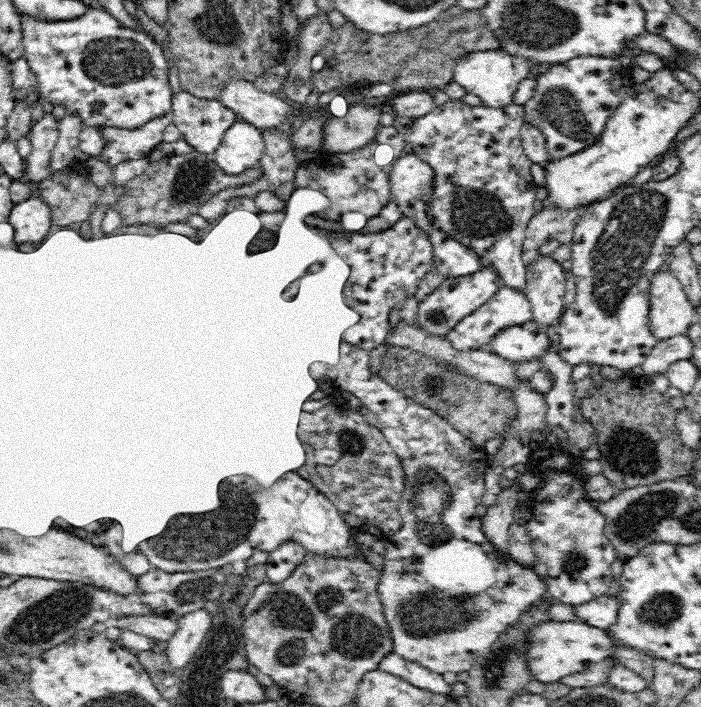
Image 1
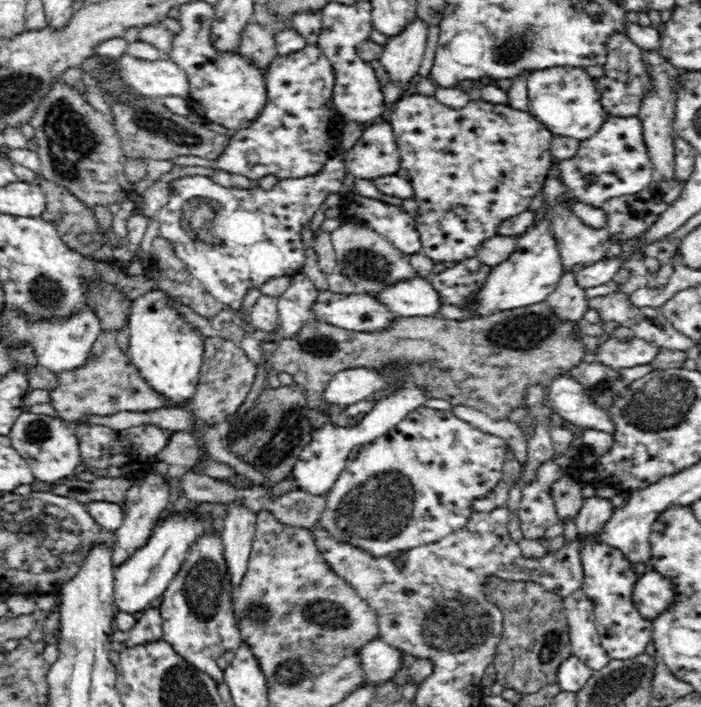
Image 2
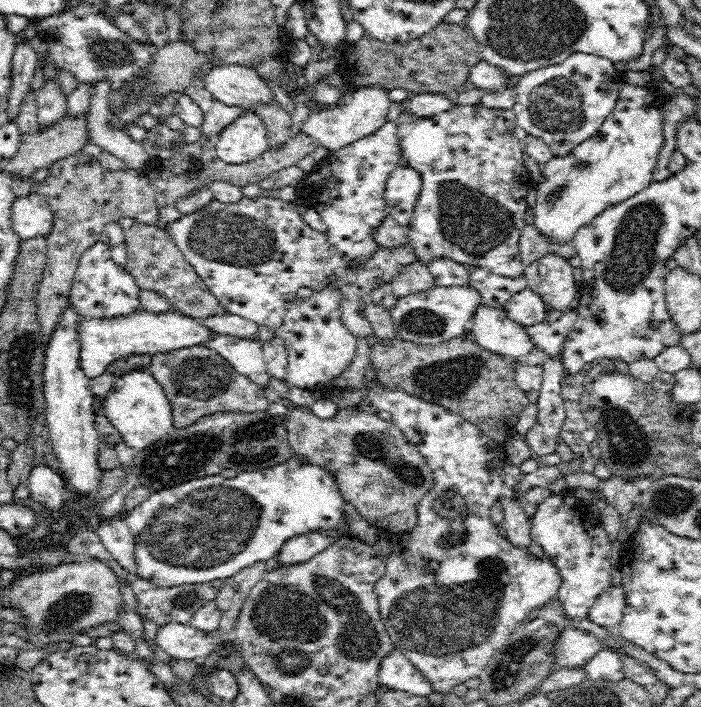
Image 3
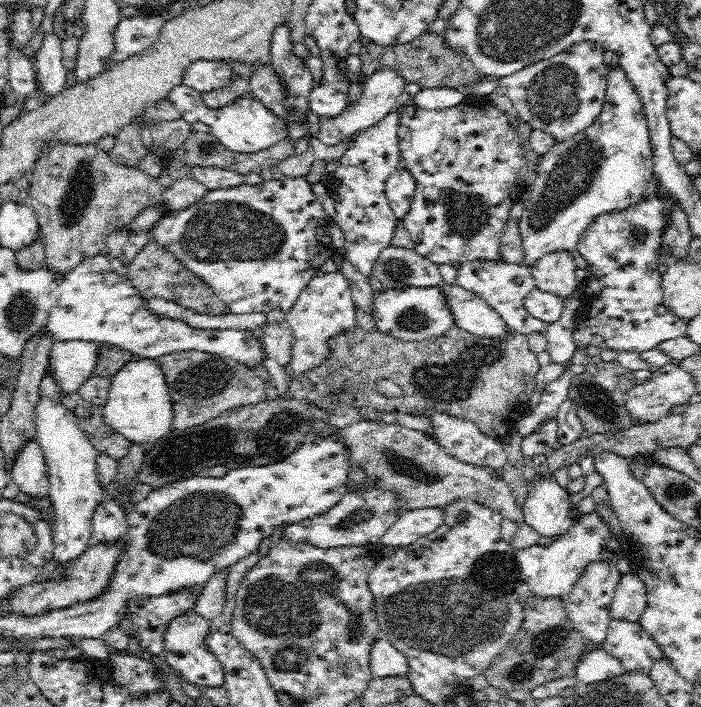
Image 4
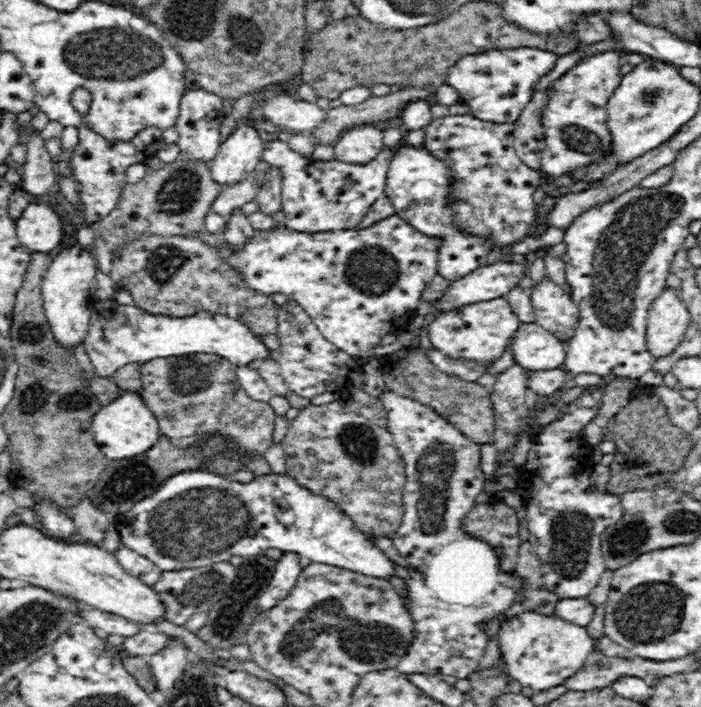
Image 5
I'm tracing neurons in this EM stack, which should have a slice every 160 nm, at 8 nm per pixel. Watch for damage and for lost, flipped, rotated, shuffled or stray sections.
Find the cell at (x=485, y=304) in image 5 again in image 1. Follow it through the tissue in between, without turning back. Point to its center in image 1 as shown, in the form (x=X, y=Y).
(x=506, y=308)

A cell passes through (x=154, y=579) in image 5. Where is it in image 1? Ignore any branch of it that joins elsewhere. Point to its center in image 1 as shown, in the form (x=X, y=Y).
(x=115, y=537)

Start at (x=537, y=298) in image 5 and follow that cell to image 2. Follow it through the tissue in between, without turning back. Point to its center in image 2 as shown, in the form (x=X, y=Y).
(x=630, y=216)

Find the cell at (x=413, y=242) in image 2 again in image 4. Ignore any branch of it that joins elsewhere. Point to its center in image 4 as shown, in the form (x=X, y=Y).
(x=362, y=211)

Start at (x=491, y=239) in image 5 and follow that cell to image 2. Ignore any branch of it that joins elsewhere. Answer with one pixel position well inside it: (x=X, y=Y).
(x=471, y=168)

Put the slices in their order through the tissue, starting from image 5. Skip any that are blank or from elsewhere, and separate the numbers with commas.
5, 1, 3, 4, 2

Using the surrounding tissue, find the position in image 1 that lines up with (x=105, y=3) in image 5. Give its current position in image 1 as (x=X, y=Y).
(x=112, y=11)

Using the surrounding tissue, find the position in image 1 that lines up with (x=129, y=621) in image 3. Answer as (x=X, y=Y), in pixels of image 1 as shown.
(x=131, y=615)

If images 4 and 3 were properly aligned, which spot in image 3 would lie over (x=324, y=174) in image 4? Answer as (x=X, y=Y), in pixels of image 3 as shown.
(x=318, y=180)

